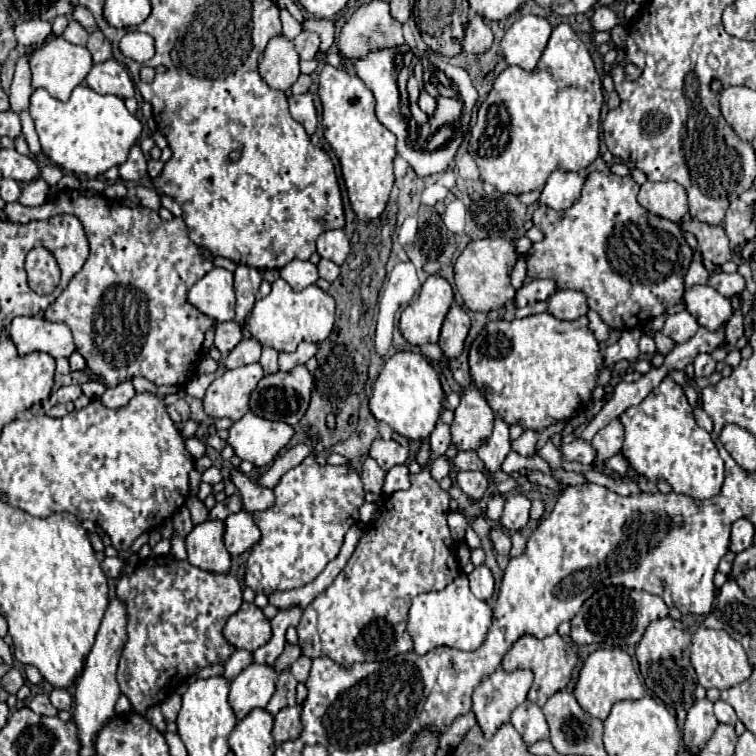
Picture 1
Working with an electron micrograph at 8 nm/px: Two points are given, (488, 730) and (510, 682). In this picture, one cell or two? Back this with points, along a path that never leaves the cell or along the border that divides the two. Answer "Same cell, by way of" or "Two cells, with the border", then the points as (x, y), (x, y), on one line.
Same cell, by way of (491, 717)

